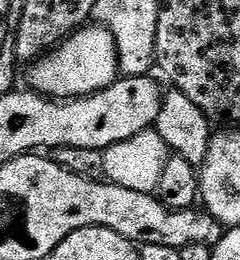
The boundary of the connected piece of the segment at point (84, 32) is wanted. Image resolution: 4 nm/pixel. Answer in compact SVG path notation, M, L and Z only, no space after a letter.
M82 26L65 37L56 48L28 65L29 84L32 91L50 98L80 98L111 86L118 79L117 47L108 28Z

